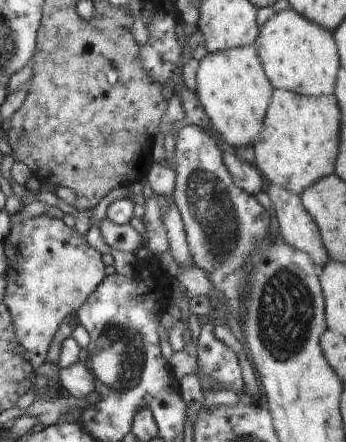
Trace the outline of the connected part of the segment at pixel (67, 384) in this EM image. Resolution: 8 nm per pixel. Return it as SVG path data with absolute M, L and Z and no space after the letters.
M79 359L74 366L60 369L59 387L63 393L74 398L84 400L88 394L92 394L96 388L94 375L85 365L83 359Z

